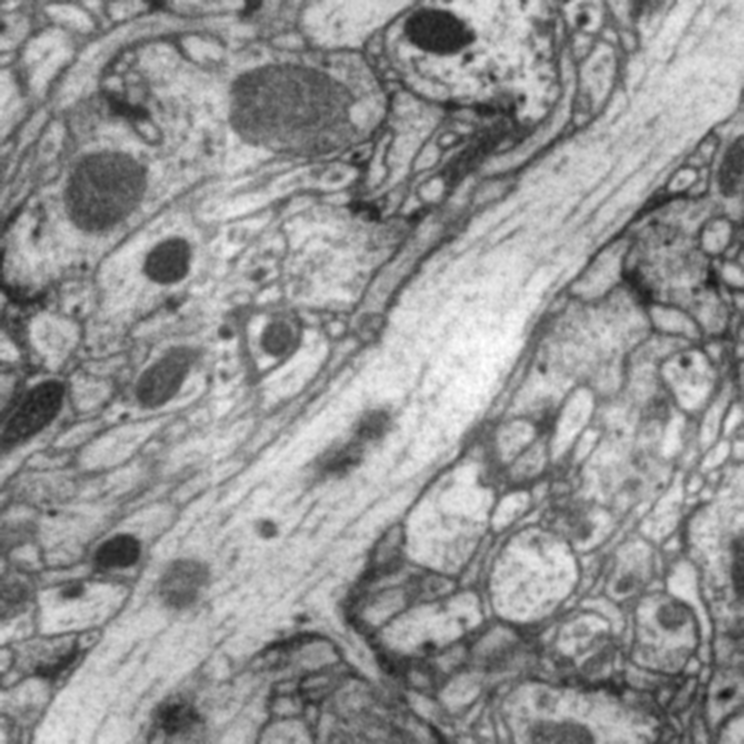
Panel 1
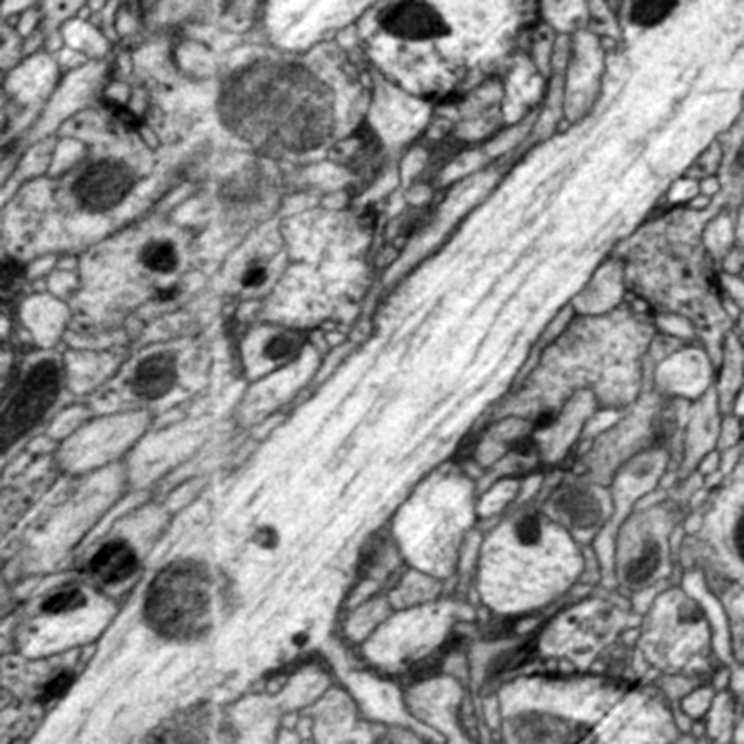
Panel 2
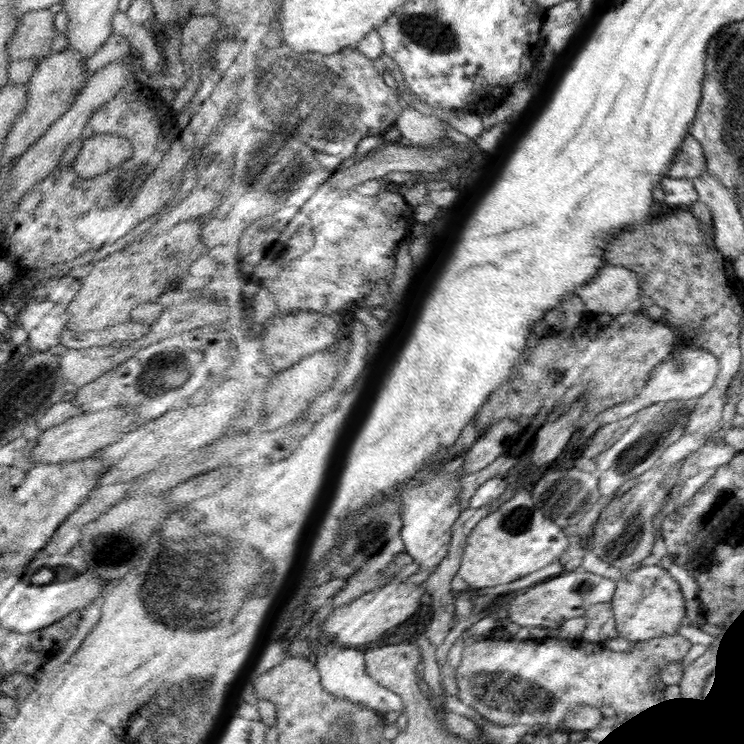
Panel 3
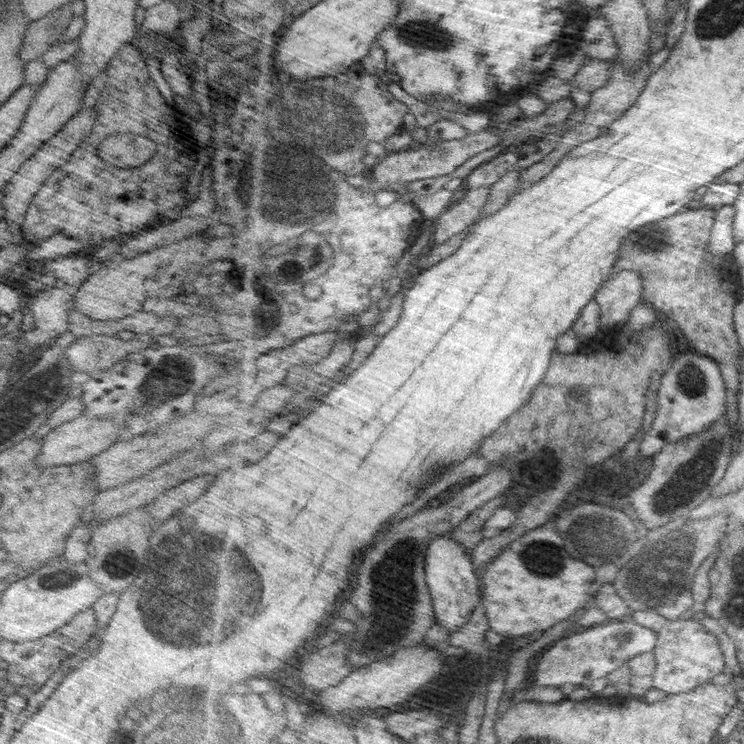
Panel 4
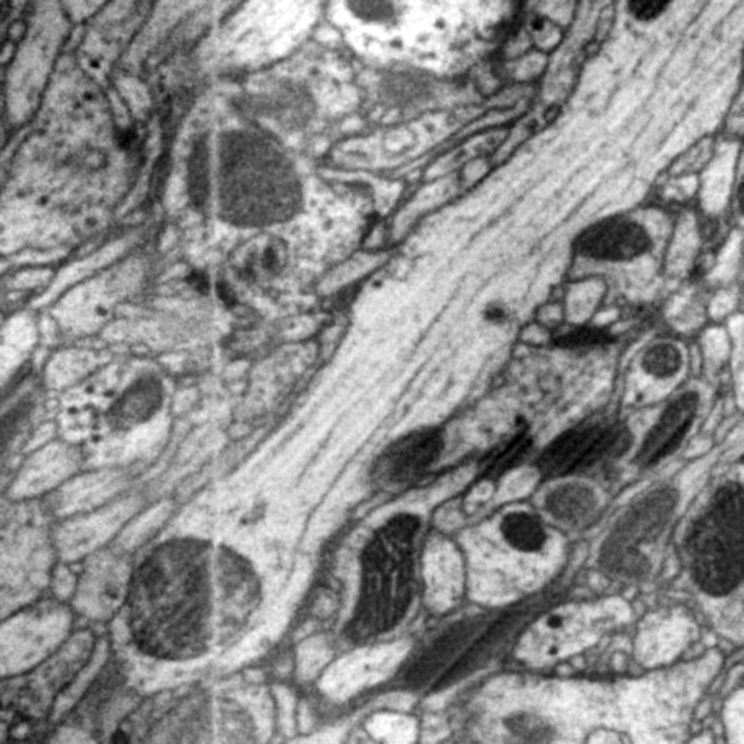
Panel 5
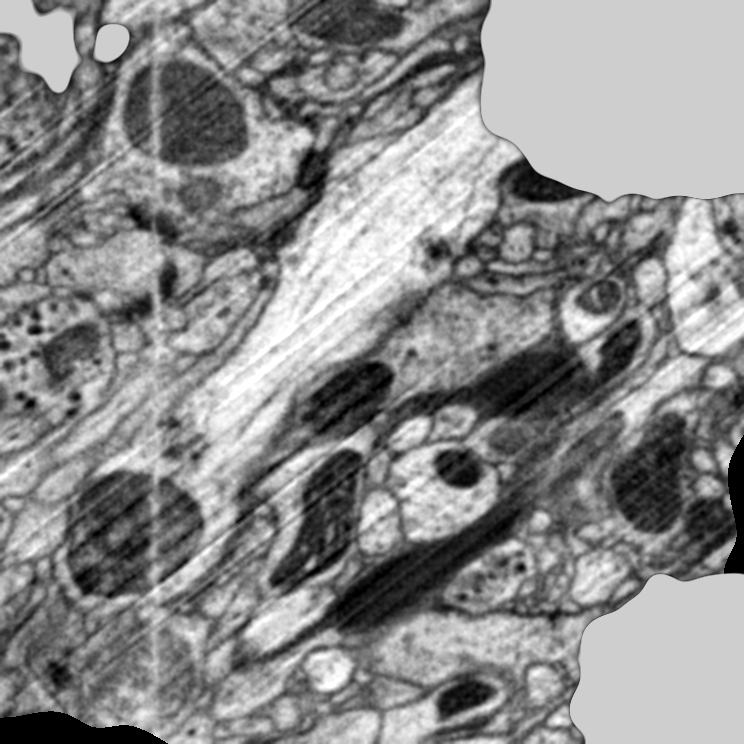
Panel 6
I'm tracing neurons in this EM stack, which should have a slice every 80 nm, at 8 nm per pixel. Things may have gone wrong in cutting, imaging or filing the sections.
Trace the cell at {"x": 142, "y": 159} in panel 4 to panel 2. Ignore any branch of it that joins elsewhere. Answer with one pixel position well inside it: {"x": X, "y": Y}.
{"x": 69, "y": 152}

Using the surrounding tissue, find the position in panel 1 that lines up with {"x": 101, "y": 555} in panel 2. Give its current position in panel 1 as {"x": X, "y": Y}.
{"x": 99, "y": 554}

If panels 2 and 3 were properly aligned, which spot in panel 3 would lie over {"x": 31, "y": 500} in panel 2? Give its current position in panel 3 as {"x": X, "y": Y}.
{"x": 26, "y": 476}

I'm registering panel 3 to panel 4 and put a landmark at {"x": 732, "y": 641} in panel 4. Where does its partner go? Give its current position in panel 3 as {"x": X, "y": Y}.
{"x": 690, "y": 588}

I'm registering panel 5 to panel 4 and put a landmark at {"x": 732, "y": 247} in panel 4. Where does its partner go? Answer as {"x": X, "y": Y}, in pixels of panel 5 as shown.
{"x": 702, "y": 243}

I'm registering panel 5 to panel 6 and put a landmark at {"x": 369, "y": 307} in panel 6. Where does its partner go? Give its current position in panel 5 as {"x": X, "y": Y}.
{"x": 428, "y": 371}

